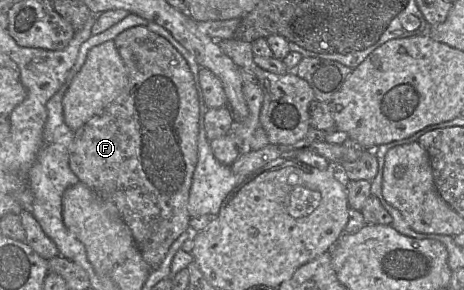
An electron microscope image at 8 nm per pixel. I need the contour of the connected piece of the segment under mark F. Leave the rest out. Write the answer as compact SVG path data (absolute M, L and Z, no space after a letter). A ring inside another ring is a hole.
M147 26L124 30L114 43L128 71L127 85L114 101L74 132L69 166L80 182L116 205L144 261L156 269L173 242L189 228L189 194L198 163L198 94L187 61L168 40Z

